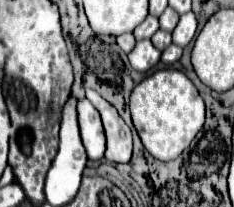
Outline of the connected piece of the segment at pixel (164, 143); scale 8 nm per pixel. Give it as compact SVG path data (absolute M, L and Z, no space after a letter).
M173 67L157 69L135 85L131 93L131 117L133 125L143 141L143 147L159 161L171 161L179 157L195 139L205 123L205 103L191 83L191 79Z

